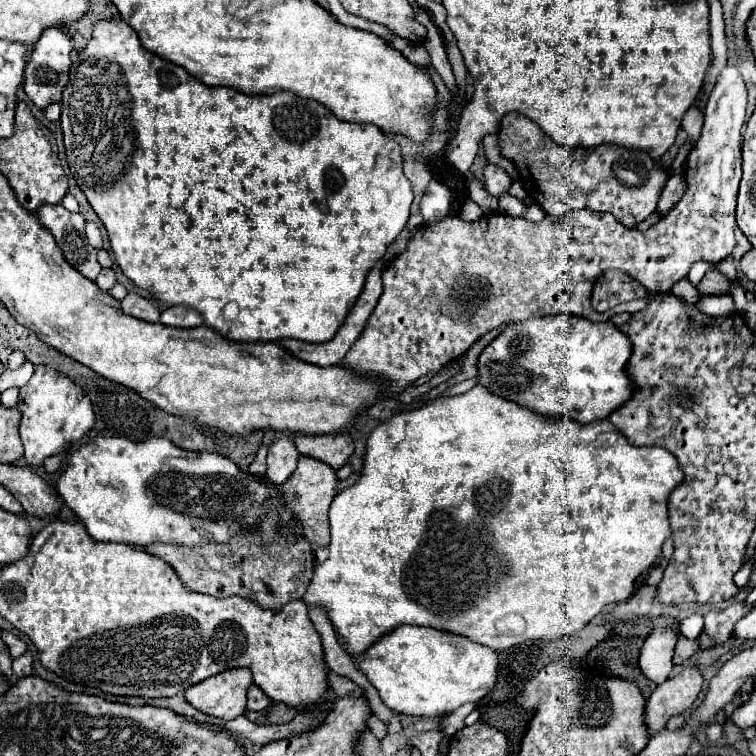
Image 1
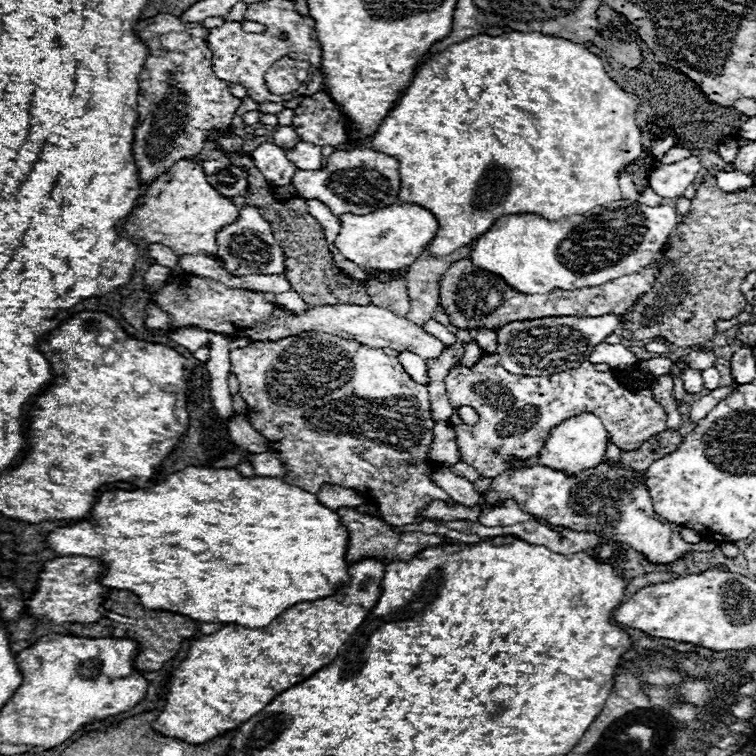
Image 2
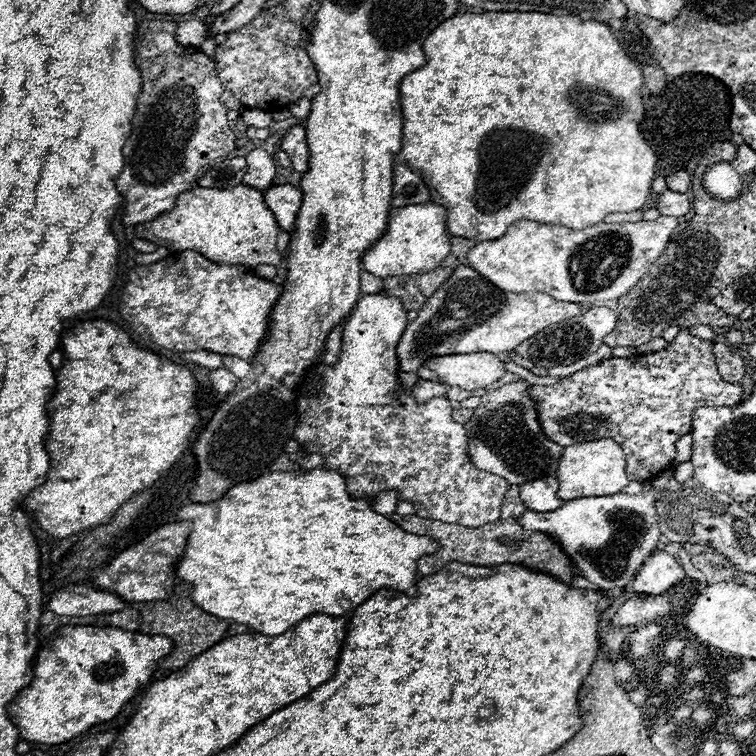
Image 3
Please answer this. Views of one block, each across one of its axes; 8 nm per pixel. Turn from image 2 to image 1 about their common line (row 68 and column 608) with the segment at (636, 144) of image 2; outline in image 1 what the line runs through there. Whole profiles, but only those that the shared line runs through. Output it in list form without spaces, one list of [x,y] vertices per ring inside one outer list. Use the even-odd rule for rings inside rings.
[[[480,384],[458,396],[438,396],[416,410],[394,414],[370,432],[360,478],[338,492],[330,504],[328,550],[332,556],[314,568],[304,602],[308,606],[318,604],[328,610],[328,616],[338,636],[346,642],[350,656],[364,652],[380,636],[402,624],[430,626],[456,636],[466,636],[492,648],[494,652],[508,650],[526,640],[558,640],[582,630],[606,604],[624,602],[632,596],[638,576],[654,564],[664,540],[672,534],[668,520],[668,496],[682,484],[682,480],[684,472],[680,470],[676,456],[672,456],[666,448],[632,446],[606,418],[590,424],[580,424],[568,416],[546,418],[512,400],[494,396]]]

